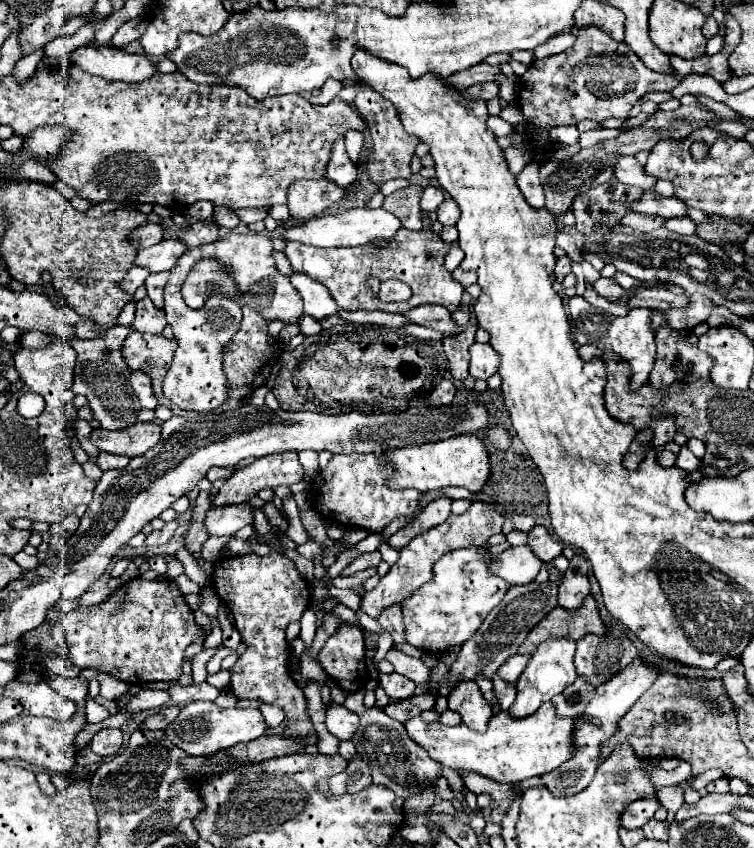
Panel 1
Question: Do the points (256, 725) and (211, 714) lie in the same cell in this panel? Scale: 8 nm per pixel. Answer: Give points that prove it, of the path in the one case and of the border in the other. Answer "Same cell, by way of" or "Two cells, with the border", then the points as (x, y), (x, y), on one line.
Same cell, by way of (234, 721)

